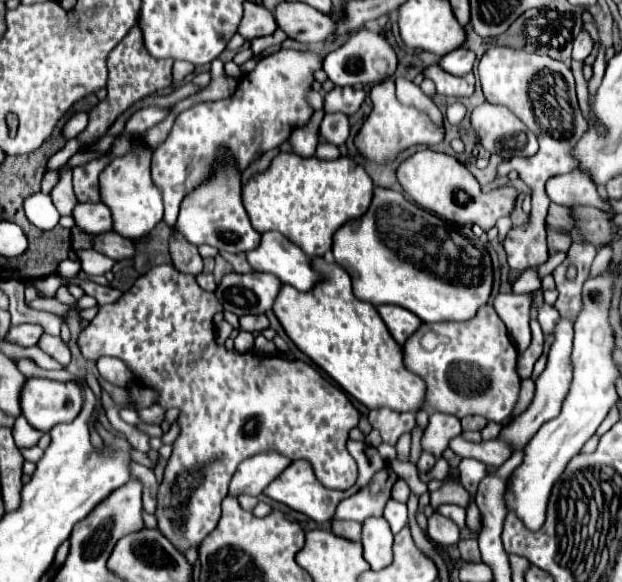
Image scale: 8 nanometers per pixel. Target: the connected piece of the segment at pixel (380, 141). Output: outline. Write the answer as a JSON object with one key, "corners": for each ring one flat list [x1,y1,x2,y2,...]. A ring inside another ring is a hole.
{"corners":[[386,78,384,82,376,84,370,90,370,98,372,98,374,108,372,108,370,116,366,118,364,126,360,128,360,132,354,138,354,144,364,158,374,160,374,162,388,162,396,154,406,150,408,146,416,146,416,144,434,146,434,144,442,142,444,130,434,126,434,122,430,120,430,116,426,112,422,112,414,106,404,106,404,104,398,102,392,78]]}

